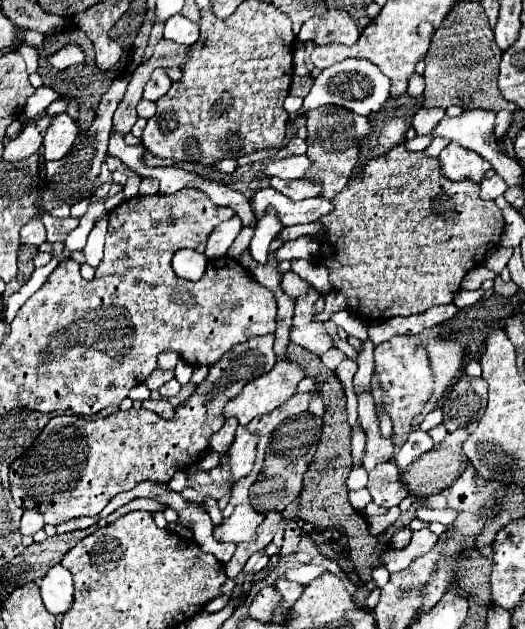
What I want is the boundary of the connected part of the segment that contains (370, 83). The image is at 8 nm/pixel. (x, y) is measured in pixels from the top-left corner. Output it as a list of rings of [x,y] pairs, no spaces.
[[[347,58],[339,64],[333,64],[329,68],[325,68],[313,82],[313,88],[303,100],[302,107],[294,114],[289,116],[288,120],[295,120],[298,116],[304,115],[311,109],[319,108],[319,106],[343,106],[351,112],[363,114],[363,116],[371,116],[375,114],[383,102],[389,98],[389,88],[391,88],[391,80],[369,60],[355,60],[355,58]]]

